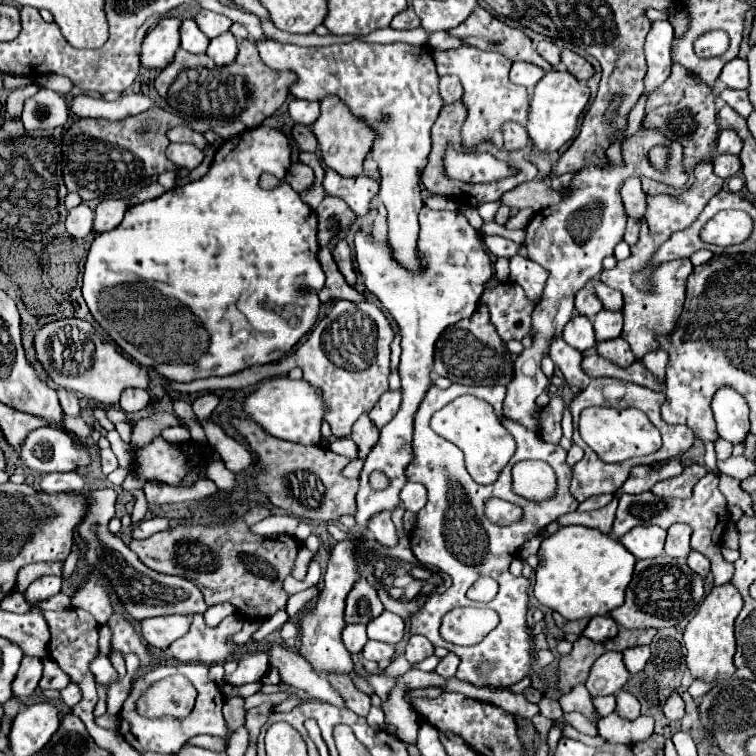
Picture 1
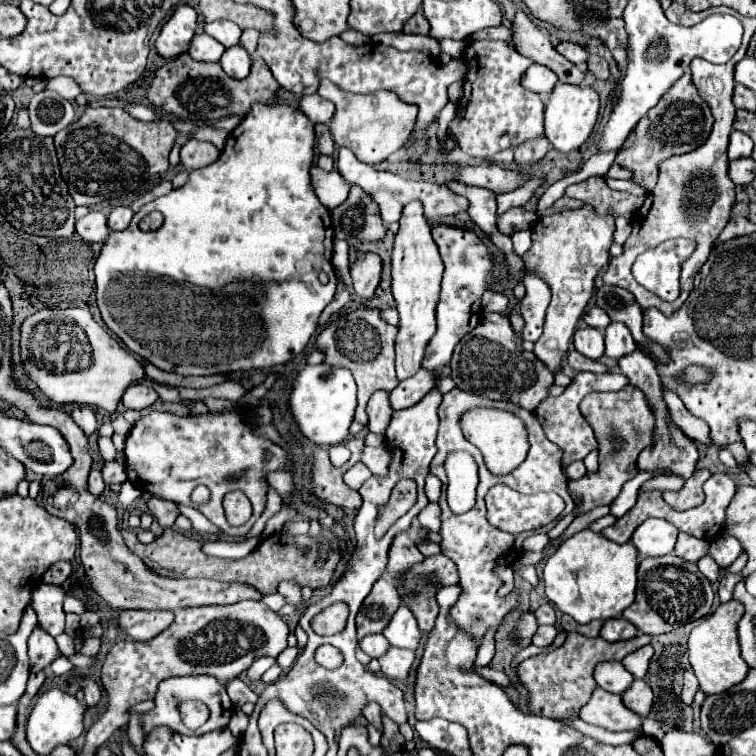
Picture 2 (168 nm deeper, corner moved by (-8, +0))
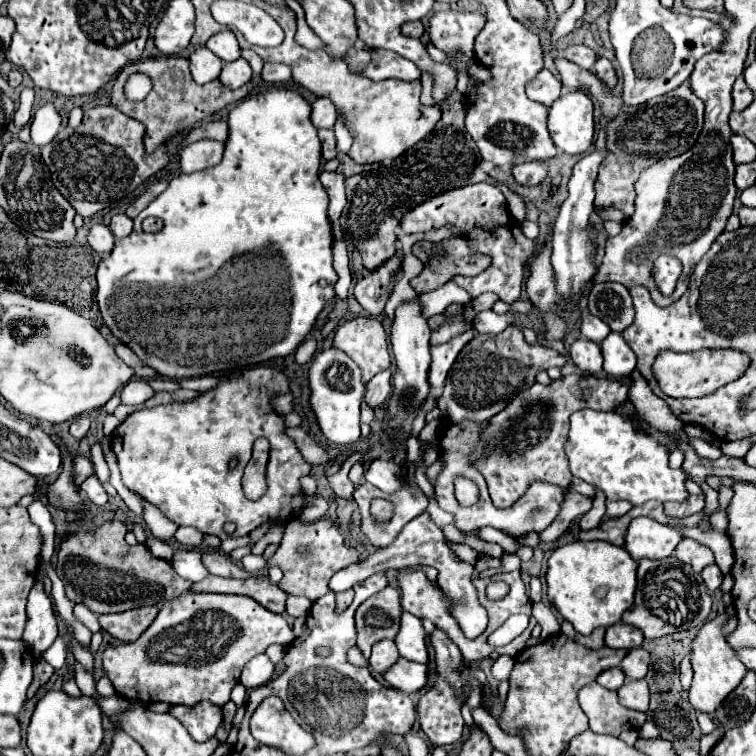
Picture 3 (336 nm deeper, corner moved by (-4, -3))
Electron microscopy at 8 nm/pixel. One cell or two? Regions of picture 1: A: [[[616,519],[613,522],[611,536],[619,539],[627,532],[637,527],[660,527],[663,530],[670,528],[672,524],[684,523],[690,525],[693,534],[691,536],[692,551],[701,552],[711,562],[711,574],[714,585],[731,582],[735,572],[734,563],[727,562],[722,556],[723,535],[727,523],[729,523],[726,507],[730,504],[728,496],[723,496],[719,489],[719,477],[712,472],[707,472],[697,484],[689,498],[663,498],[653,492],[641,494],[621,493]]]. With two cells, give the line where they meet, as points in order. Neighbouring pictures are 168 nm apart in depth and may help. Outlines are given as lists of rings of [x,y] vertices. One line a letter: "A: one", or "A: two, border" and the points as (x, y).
A: one

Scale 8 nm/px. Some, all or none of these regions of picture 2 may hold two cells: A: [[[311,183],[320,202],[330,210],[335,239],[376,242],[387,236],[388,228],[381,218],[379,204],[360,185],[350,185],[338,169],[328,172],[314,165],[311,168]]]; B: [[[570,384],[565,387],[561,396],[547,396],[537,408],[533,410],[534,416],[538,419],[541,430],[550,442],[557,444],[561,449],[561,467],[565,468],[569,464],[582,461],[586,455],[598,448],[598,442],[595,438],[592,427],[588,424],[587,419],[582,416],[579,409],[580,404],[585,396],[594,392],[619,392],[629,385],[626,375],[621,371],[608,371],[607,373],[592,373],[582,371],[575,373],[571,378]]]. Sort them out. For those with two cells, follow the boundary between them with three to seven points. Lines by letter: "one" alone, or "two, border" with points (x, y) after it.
A: two, border (351, 185), (345, 199), (330, 211)
B: one

